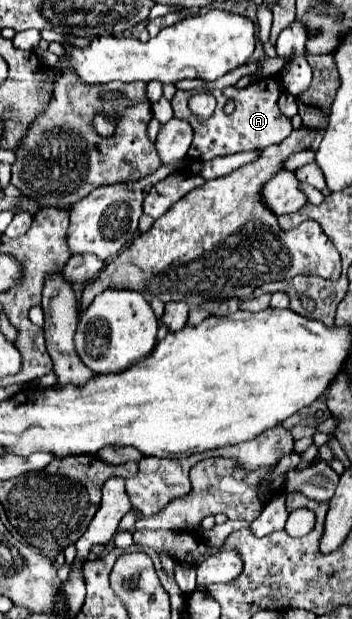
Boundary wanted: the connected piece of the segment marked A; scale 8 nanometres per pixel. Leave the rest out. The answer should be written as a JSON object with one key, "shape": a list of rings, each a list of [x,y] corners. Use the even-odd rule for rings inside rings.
{"shape":[[[263,77],[263,79],[257,79],[257,81],[259,83],[253,83],[245,89],[239,89],[235,85],[225,87],[225,89],[217,89],[217,109],[215,109],[213,117],[205,123],[199,123],[187,107],[187,101],[193,95],[193,91],[177,91],[175,93],[175,97],[171,99],[175,117],[187,119],[191,123],[193,131],[195,131],[193,145],[191,145],[191,151],[189,151],[191,159],[205,161],[205,159],[213,159],[213,157],[219,157],[219,155],[233,155],[233,153],[239,153],[239,151],[263,149],[267,145],[283,141],[293,131],[289,117],[285,117],[277,107],[277,99],[281,95],[281,81],[277,81],[275,77]],[[225,99],[235,99],[237,107],[231,115],[223,113]]]}

